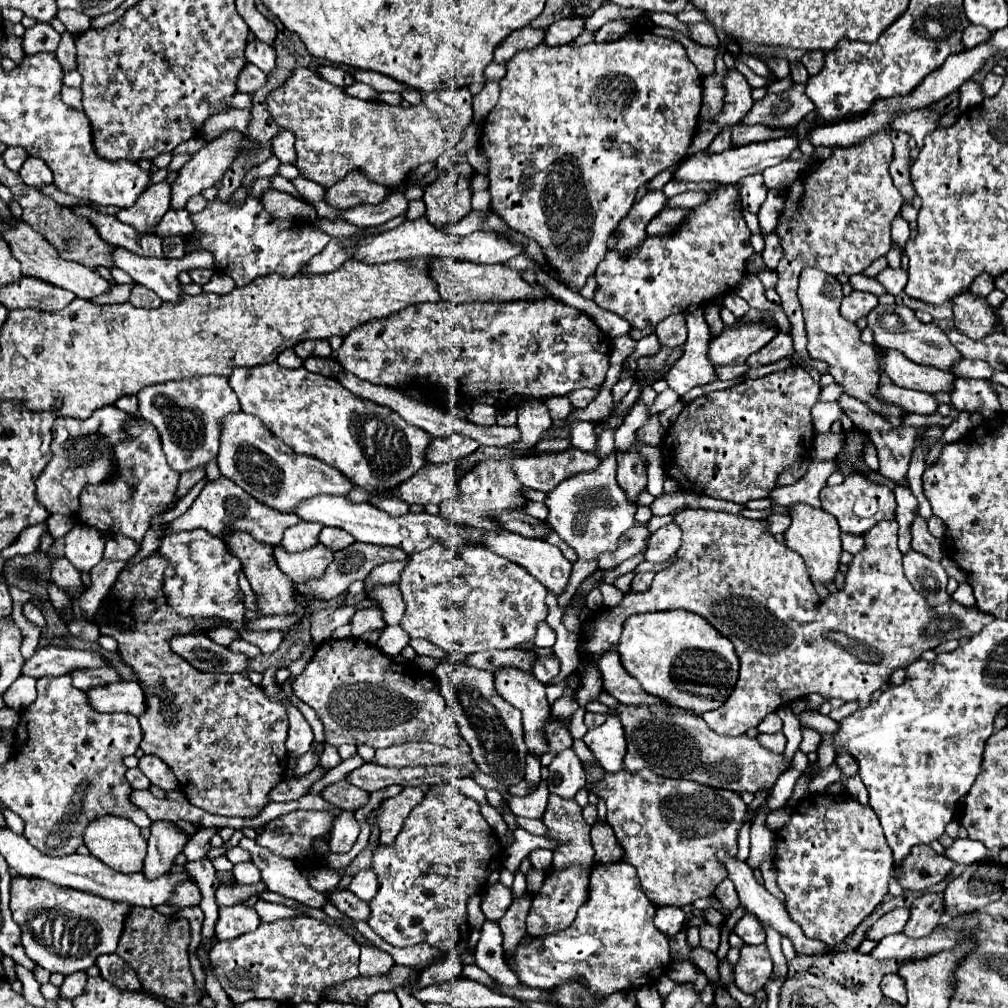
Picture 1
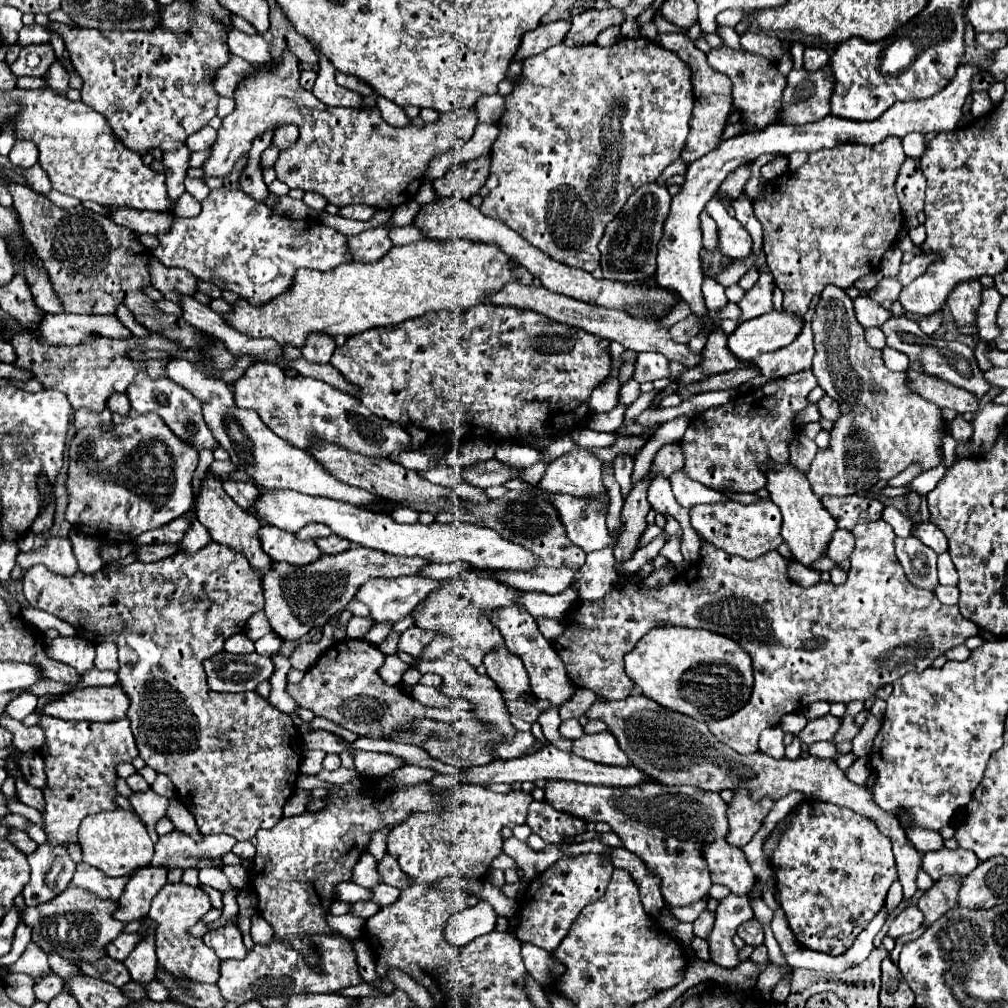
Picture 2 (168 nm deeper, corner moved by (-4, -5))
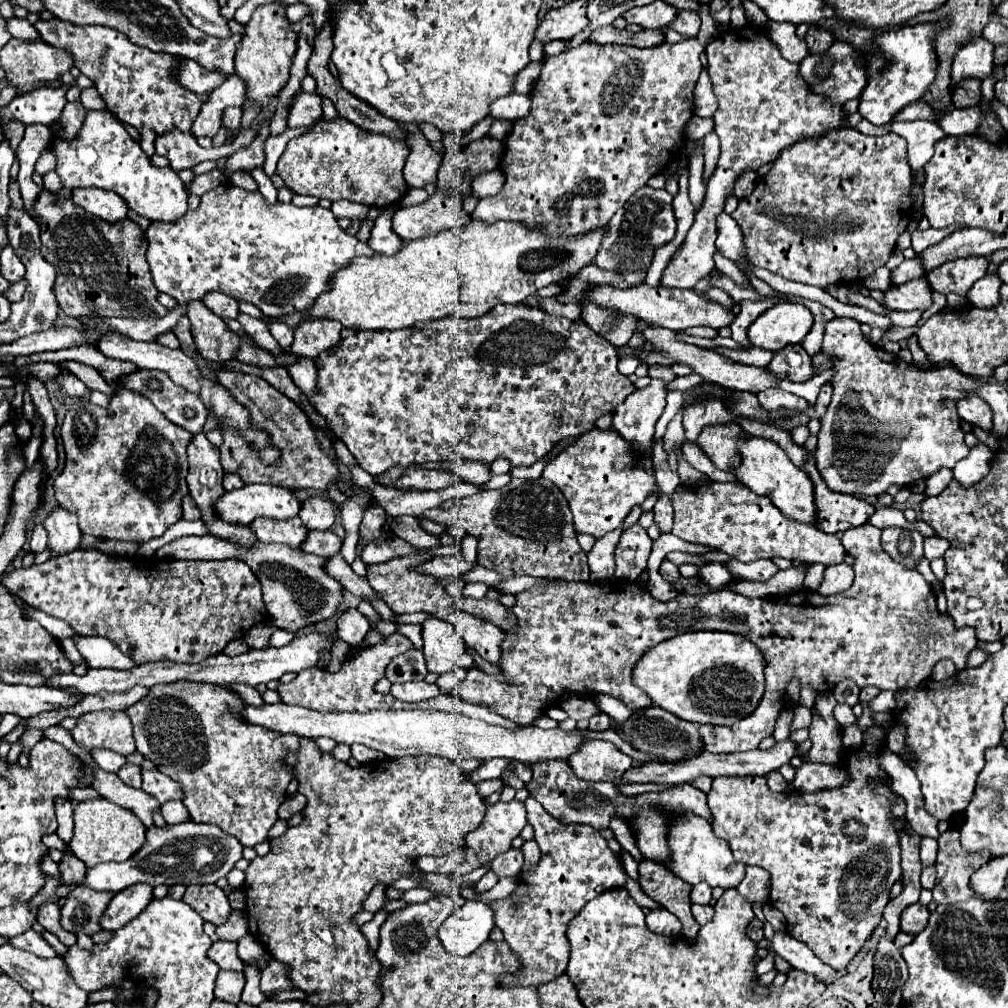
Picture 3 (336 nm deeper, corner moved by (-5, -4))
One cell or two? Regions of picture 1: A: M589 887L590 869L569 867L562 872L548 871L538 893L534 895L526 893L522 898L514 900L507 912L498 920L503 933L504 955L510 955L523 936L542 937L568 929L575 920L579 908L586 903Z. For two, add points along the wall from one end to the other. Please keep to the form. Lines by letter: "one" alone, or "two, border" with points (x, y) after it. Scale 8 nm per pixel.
A: two, border (532, 895), (529, 910), (525, 917), (525, 930), (527, 934)

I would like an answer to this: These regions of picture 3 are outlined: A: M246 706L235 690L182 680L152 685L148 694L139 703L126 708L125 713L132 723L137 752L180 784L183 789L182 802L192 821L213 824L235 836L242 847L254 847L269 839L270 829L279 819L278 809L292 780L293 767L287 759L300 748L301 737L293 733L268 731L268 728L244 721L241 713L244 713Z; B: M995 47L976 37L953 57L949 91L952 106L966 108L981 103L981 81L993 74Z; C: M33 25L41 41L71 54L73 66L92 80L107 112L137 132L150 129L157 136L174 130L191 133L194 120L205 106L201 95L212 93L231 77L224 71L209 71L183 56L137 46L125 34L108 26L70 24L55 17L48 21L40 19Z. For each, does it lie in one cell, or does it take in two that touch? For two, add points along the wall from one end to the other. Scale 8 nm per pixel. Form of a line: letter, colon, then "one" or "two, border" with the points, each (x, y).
A: one
B: two, border (981, 80), (970, 77), (962, 79), (951, 91)
C: two, border (185, 59), (179, 65), (176, 78), (185, 87), (200, 95)

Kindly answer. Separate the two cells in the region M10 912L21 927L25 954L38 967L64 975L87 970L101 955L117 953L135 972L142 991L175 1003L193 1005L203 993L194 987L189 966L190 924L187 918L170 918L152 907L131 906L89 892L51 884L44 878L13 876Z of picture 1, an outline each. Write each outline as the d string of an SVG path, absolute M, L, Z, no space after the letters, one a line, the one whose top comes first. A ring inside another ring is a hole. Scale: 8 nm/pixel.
M19 875L11 878L9 908L21 927L22 946L29 959L50 973L69 975L91 968L101 955L116 953L124 917L132 906L57 886L44 878Z
M135 905L124 917L124 930L116 953L135 972L142 991L175 1003L193 1005L200 1002L203 993L194 987L194 976L189 966L189 944L190 924L187 918L170 918L159 914L152 906Z

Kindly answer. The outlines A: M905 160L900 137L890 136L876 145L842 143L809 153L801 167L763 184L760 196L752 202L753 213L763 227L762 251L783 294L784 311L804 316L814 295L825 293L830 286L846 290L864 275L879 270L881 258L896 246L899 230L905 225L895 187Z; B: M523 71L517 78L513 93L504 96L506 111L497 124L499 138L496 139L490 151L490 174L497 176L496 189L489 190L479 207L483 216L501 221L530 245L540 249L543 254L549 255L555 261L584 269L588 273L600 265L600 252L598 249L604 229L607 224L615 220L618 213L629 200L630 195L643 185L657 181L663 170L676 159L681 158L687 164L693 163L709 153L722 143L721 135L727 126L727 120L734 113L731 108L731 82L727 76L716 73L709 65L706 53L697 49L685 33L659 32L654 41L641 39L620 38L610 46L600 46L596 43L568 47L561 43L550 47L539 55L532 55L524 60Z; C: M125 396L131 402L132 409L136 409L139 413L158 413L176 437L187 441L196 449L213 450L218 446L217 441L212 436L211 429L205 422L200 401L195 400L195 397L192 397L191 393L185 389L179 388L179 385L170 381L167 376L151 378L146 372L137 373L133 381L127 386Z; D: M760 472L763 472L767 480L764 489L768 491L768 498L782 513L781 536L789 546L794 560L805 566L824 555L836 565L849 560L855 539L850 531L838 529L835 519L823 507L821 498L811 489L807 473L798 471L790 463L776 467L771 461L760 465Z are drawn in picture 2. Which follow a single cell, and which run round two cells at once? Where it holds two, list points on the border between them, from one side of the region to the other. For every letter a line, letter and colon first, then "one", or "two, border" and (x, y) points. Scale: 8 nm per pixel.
A: one
B: two, border (653, 42), (674, 52), (691, 71), (694, 103), (680, 157)
C: one
D: two, border (837, 529), (826, 543), (825, 554)

